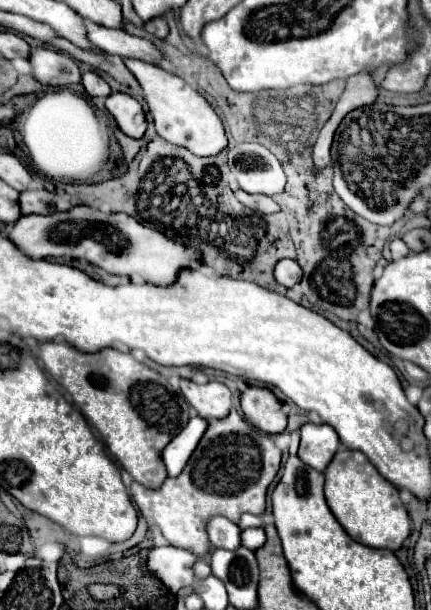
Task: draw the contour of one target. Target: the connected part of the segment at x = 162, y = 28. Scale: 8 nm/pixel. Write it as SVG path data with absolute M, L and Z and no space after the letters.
M155 17L155 19L145 21L145 23L143 23L143 29L145 29L147 33L159 37L159 39L167 37L167 33L169 33L169 29L167 29L167 21L165 21L163 17Z

